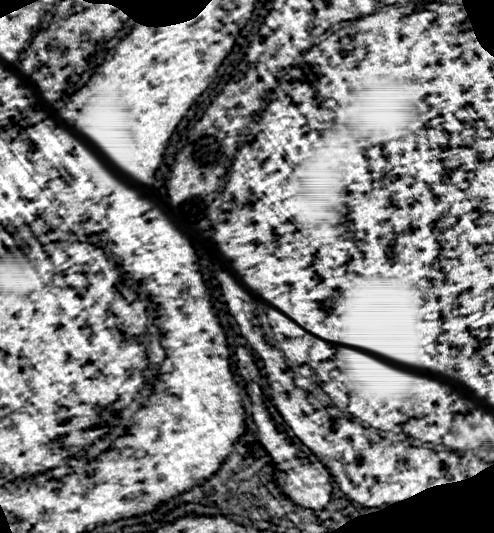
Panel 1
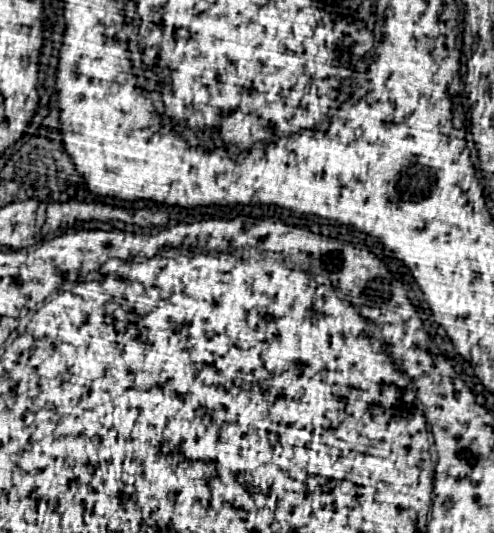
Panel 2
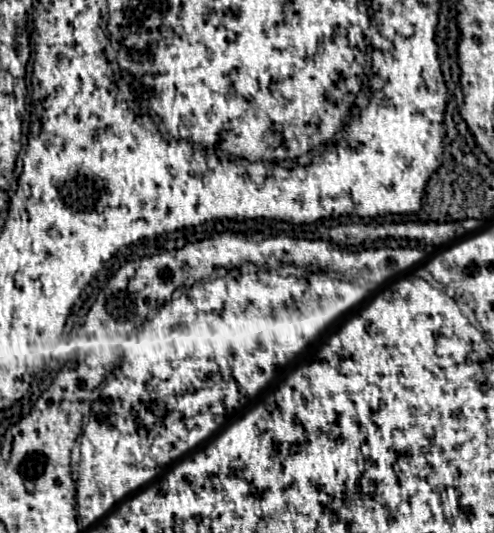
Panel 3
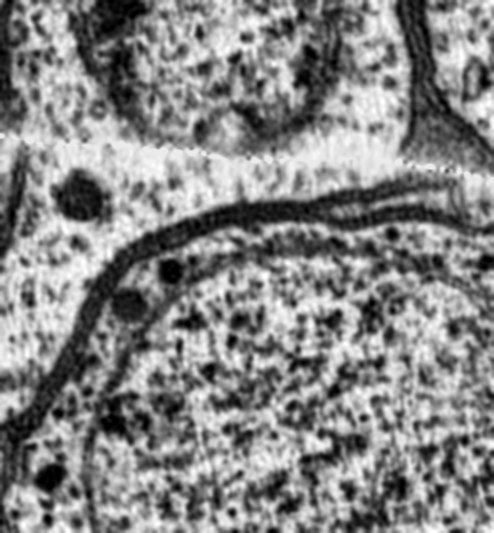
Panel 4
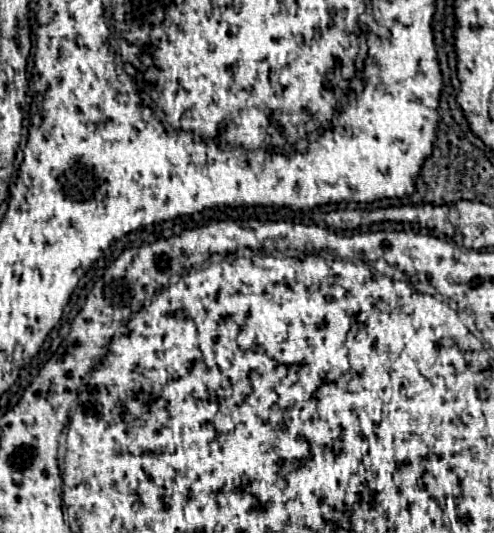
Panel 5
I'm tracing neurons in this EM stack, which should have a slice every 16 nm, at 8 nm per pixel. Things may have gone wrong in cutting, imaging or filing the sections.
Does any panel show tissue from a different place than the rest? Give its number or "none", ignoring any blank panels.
none

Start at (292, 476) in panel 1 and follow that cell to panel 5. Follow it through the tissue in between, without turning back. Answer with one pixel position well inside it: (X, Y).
(481, 227)

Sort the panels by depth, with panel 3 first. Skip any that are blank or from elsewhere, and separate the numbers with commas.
3, 5, 4, 2, 1

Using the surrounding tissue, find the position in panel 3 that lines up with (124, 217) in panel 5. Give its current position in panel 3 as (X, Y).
(125, 228)

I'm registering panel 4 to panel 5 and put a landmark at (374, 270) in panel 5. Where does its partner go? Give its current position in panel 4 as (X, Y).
(382, 260)

